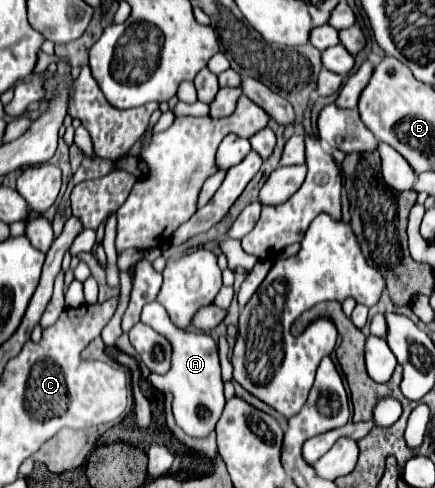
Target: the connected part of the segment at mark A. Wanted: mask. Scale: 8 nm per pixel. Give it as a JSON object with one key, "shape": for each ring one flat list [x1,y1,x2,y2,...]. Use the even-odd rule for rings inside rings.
{"shape":[[157,303,145,305,141,313,141,323,153,327,157,333,165,335,173,345,173,359,171,359,171,371,164,375,150,374,148,380,161,392,173,394,173,415,177,425,195,439,205,439,209,433,213,433,223,407,225,407,225,395,223,395,223,379,221,379,221,367,219,367,219,355,217,345,207,333,185,333,183,329,175,327,167,315,167,311]]}

